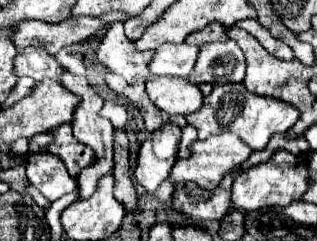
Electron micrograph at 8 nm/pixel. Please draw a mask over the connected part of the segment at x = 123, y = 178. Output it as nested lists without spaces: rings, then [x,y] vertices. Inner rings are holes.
[[[115,130],[115,198],[127,208],[137,210],[137,192],[129,174],[129,150],[127,150],[127,136],[125,130]]]

